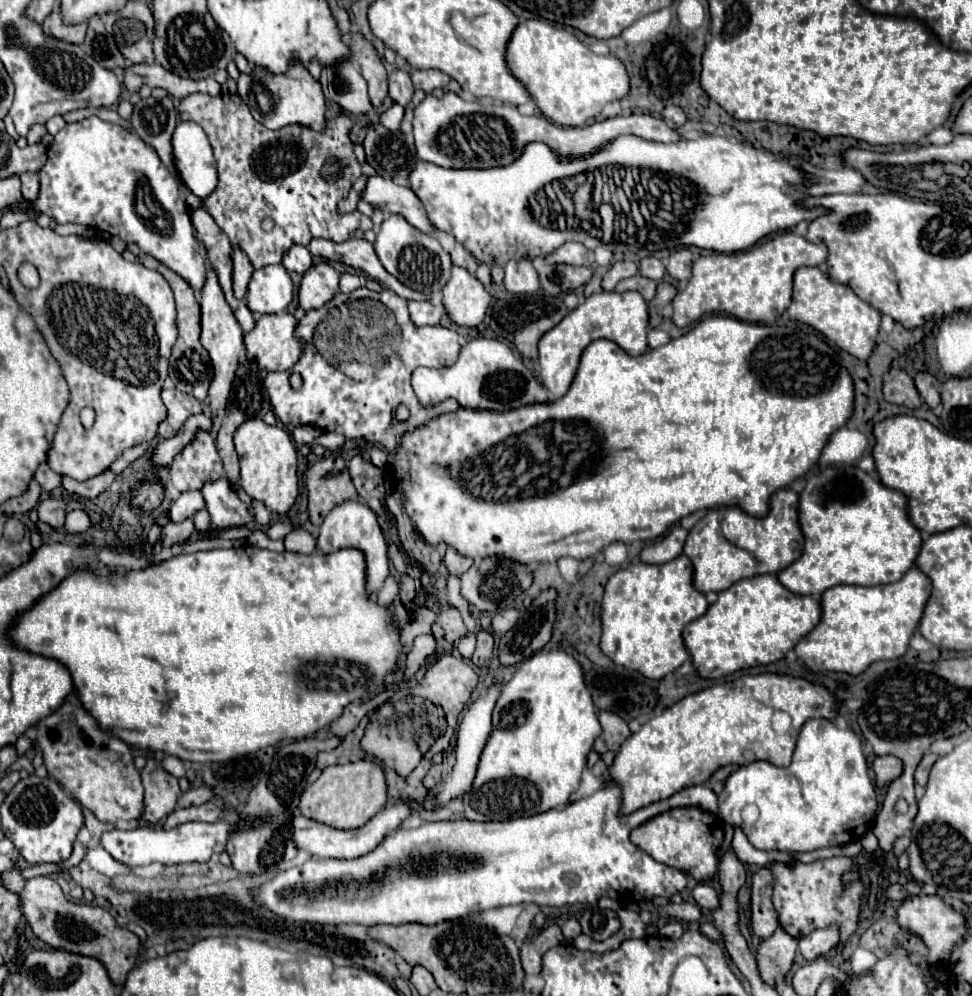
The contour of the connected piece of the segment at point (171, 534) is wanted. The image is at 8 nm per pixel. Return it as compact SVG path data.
M186 518L182 522L168 522L164 528L162 528L162 542L164 546L172 546L176 542L184 542L192 536L194 532L194 524L192 524L192 518Z

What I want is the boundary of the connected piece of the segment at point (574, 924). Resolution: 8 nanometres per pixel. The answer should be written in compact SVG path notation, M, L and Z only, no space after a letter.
M568 920L564 926L562 926L562 934L564 934L564 940L566 942L572 942L578 934L580 934L580 924L578 924L578 920Z

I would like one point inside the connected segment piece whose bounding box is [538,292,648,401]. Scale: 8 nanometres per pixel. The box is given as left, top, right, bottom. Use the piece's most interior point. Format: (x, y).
(623, 318)

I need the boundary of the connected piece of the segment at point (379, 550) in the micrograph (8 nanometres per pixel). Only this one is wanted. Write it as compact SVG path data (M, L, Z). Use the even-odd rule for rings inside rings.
M350 500L350 502L336 506L324 518L324 522L318 530L318 538L316 538L318 554L332 554L332 552L338 552L342 548L356 548L364 554L364 558L366 558L366 594L368 596L376 594L390 574L388 558L386 558L386 542L384 542L384 536L382 536L382 530L378 526L374 512L362 502Z

